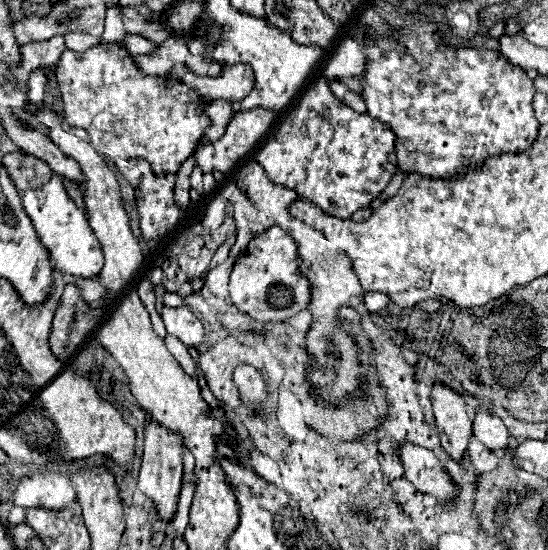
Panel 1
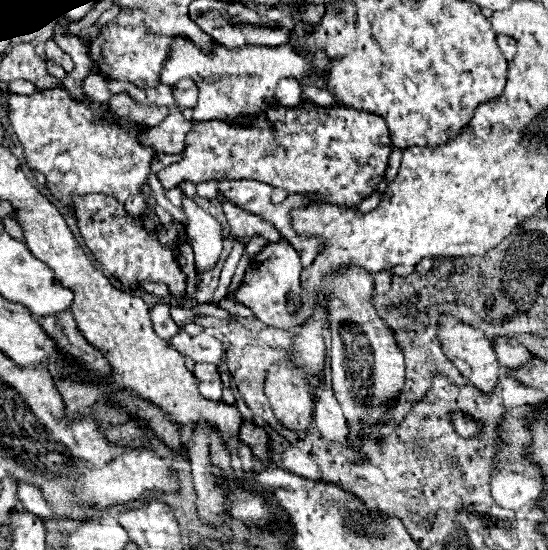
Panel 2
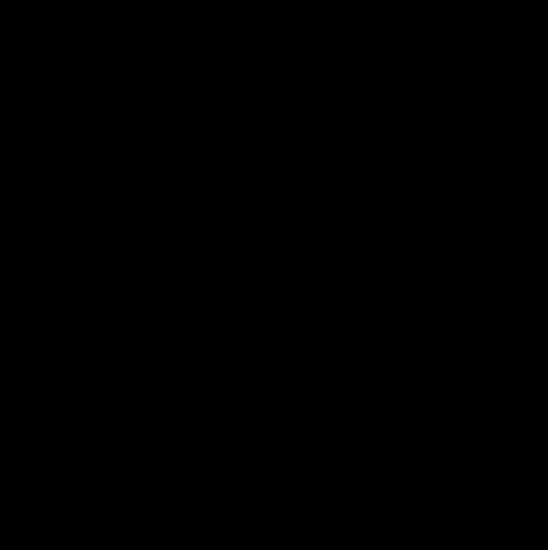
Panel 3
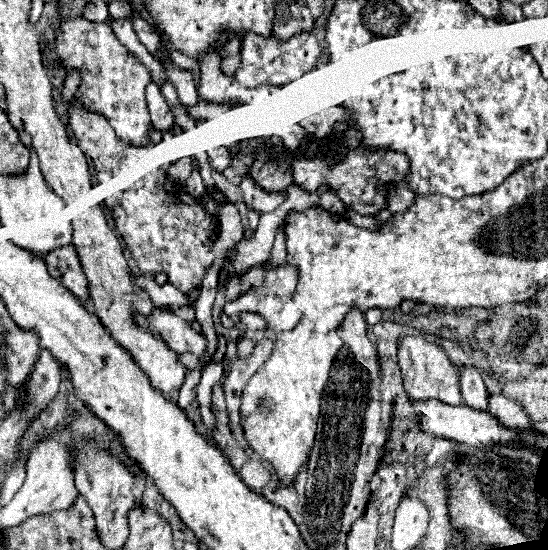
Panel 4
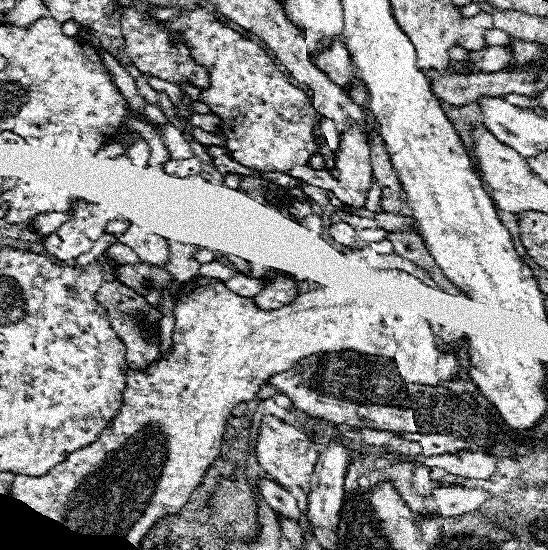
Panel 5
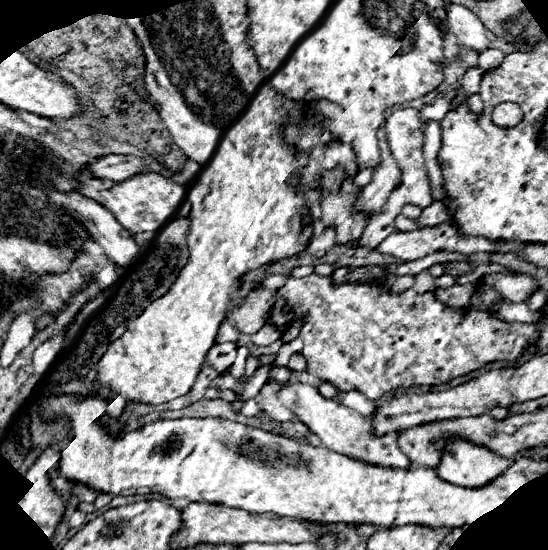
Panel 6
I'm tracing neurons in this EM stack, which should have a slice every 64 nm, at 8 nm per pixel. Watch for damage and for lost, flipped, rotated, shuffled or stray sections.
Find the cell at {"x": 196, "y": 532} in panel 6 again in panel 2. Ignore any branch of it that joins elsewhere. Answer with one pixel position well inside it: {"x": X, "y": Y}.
{"x": 154, "y": 528}

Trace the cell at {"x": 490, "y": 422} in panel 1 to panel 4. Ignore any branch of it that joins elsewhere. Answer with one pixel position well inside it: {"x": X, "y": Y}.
{"x": 472, "y": 390}

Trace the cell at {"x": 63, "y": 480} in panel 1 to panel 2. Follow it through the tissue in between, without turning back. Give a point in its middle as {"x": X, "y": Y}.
{"x": 97, "y": 538}

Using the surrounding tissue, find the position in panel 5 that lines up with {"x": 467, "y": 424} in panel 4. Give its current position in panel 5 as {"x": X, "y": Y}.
{"x": 325, "y": 521}

